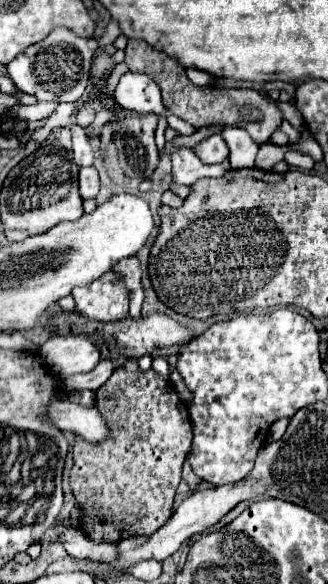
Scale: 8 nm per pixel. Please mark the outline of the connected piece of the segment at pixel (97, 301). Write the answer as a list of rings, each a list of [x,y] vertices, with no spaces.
[[[109,271],[91,285],[73,289],[77,311],[97,321],[119,321],[129,313],[129,293],[123,279]]]

